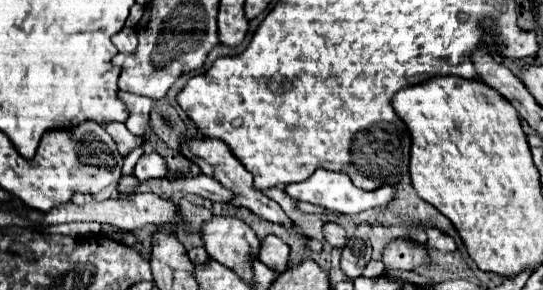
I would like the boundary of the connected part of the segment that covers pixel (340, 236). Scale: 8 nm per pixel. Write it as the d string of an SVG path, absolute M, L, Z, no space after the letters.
M326 222L324 224L324 238L334 248L342 248L346 244L346 232L344 232L344 228L340 224L334 224L334 222Z

